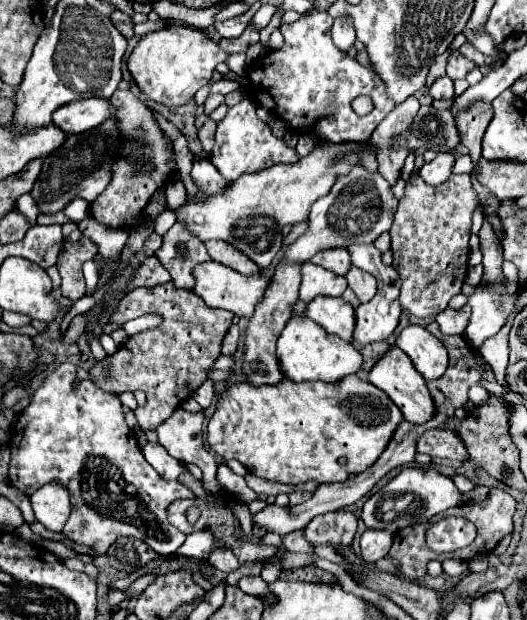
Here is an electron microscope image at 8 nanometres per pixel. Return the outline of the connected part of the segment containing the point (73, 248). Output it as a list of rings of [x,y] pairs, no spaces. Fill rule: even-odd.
[[[82,235],[80,241],[66,241],[64,243],[58,263],[56,263],[60,277],[62,277],[62,287],[60,287],[62,297],[66,297],[74,303],[86,295],[82,265],[88,259],[94,259],[96,253],[98,253],[98,245],[86,235]]]

